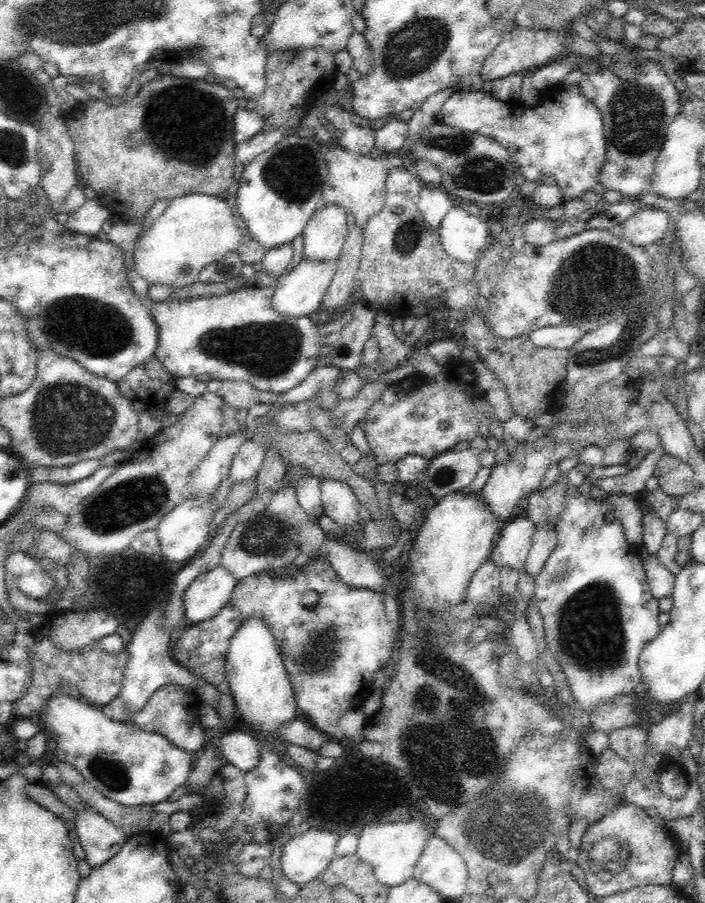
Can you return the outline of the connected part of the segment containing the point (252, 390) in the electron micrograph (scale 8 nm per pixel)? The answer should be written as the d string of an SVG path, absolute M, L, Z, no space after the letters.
M214 380L207 383L207 390L222 398L222 403L228 403L236 410L248 410L258 403L258 390L253 384L243 380Z

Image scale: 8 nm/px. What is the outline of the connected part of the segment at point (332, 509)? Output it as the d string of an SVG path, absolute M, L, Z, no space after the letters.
M334 478L321 480L321 504L323 515L330 517L338 524L338 531L345 532L345 529L356 527L356 520L359 517L360 502L354 495L354 490L348 487L344 481Z

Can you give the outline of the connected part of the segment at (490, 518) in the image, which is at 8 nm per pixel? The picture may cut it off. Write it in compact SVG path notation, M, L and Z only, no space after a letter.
M460 491L438 501L430 511L425 512L422 521L406 550L408 563L404 568L412 572L408 587L414 595L418 613L433 617L466 601L471 578L486 560L491 559L492 540L502 525L489 511L481 494Z

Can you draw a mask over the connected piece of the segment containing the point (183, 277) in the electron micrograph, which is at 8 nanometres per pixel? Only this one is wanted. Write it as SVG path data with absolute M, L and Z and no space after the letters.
M204 194L180 196L180 198L172 200L162 216L155 220L156 222L152 226L144 226L142 232L138 234L136 244L134 244L133 264L138 274L151 285L162 283L174 290L194 284L199 280L200 269L204 268L206 264L222 260L228 252L237 251L238 244L245 232L235 207L230 208L228 202L214 198L214 196L204 196Z

